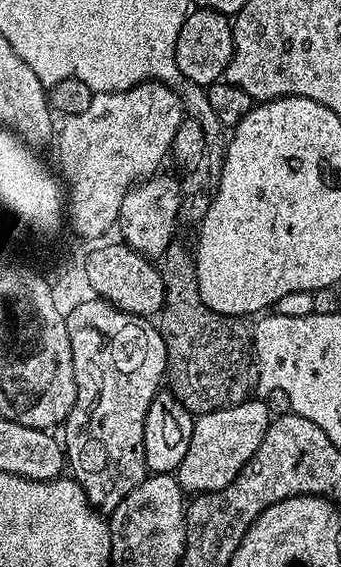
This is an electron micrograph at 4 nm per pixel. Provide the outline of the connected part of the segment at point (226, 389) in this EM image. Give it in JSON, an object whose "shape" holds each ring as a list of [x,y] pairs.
{"shape":[[[183,258],[174,259],[173,273],[166,272],[164,279],[165,305],[159,314],[159,328],[167,347],[168,392],[194,415],[250,400],[251,378],[255,373],[250,322],[245,317],[229,317],[211,311],[199,295],[196,272],[185,266]]]}

